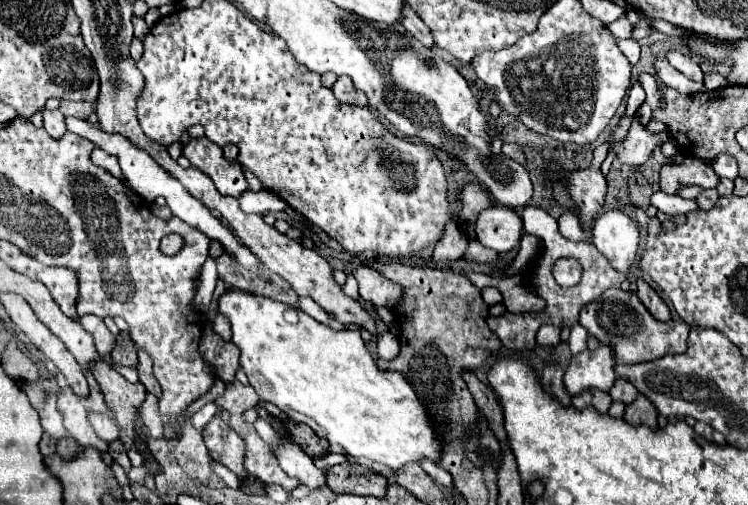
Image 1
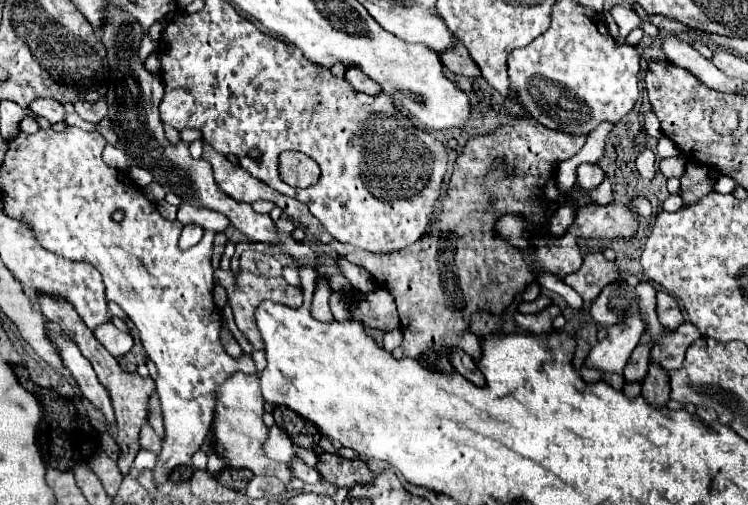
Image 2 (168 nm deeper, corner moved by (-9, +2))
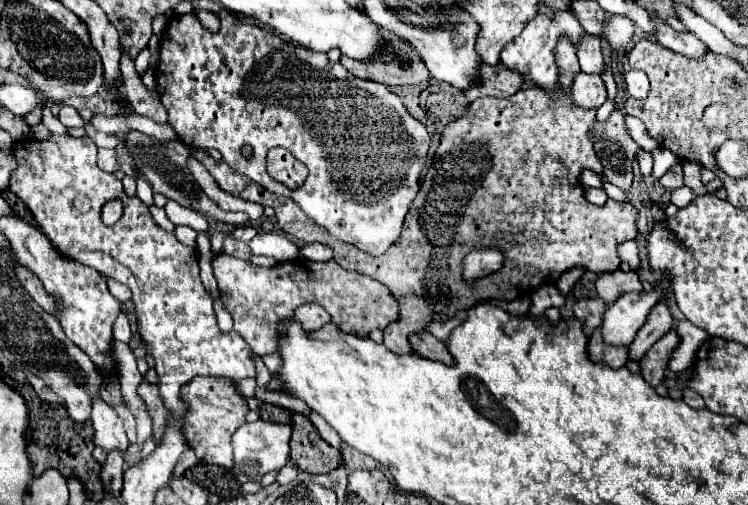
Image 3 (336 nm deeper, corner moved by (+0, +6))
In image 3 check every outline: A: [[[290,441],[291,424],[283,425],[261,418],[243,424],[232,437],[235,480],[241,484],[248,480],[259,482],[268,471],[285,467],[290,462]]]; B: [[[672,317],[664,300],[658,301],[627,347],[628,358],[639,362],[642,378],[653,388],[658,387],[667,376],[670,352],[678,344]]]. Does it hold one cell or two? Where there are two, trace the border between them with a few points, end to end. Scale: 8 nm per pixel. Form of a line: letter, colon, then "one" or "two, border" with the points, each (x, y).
A: one
B: two, border (673, 328), (668, 330), (638, 361)

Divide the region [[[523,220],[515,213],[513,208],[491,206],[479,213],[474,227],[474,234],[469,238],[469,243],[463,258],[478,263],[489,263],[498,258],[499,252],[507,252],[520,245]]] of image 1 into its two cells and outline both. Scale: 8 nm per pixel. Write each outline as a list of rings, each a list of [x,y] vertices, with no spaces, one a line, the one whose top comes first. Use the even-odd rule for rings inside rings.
[[[491,206],[479,213],[474,234],[484,247],[507,252],[520,245],[522,230],[523,220],[513,208]]]
[[[472,236],[472,238],[469,238],[463,258],[469,261],[477,261],[478,263],[489,263],[490,261],[494,262],[498,258],[498,255],[499,252],[484,247],[475,236]]]

